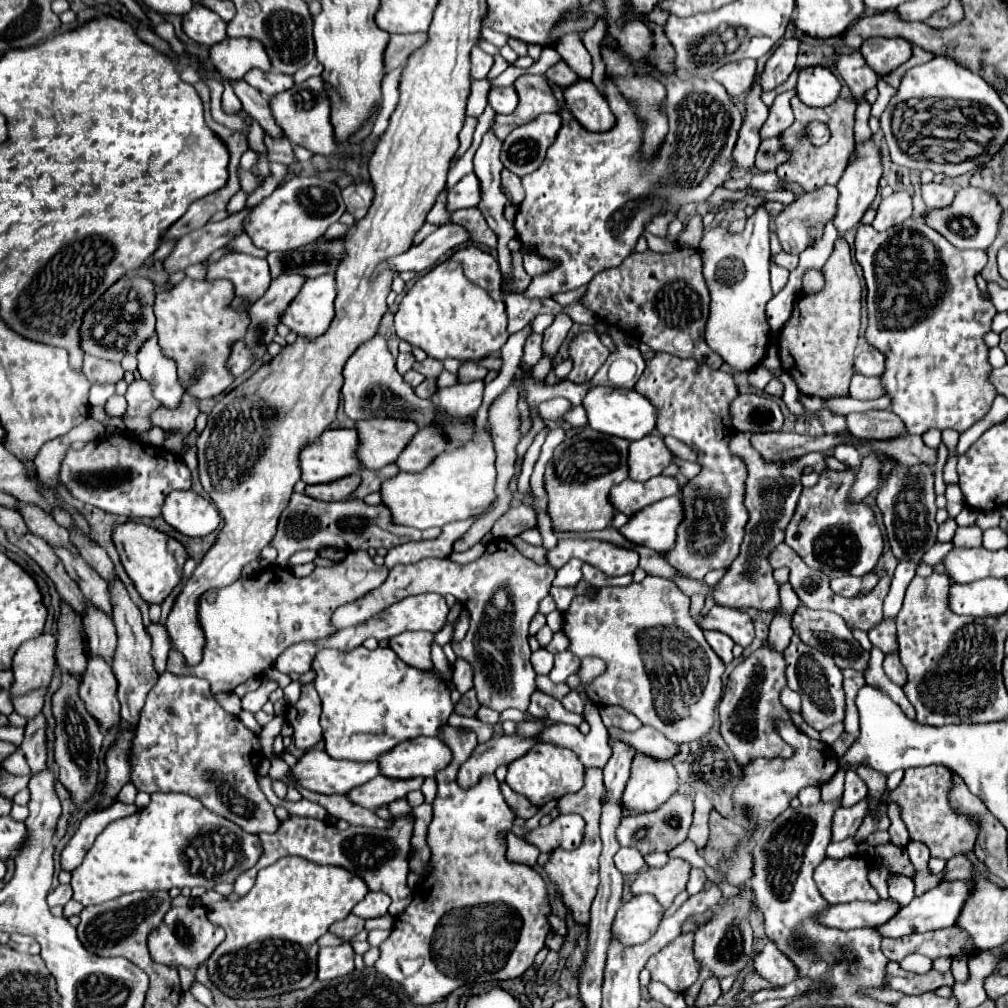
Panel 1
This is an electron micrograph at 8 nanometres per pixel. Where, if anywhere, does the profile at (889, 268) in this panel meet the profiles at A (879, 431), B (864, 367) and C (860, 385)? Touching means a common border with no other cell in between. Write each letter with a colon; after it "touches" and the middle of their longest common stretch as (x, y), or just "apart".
A: touches (900, 419)
B: touches (884, 358)
C: touches (881, 386)

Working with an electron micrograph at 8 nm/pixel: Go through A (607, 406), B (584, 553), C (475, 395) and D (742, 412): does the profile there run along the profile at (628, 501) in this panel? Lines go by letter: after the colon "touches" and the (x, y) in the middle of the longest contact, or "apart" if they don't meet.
A: apart
B: apart
C: apart
D: apart

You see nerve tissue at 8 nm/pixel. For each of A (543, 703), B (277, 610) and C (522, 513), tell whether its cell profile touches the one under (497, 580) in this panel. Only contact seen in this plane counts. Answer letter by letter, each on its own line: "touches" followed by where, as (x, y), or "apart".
A: touches (529, 699)
B: touches (356, 599)
C: touches (502, 538)

